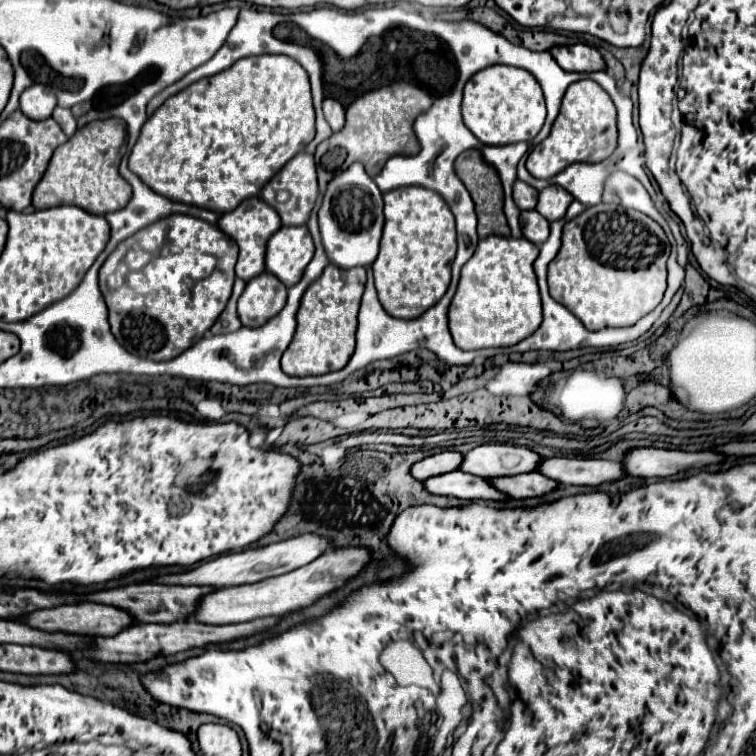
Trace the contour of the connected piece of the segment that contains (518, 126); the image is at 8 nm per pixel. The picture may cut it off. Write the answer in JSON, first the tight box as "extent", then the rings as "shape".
{"extent":[463,65,545,145],"shape":[[[491,65],[477,71],[463,91],[463,121],[485,145],[509,145],[533,141],[545,123],[545,99],[537,79],[519,67]]]}

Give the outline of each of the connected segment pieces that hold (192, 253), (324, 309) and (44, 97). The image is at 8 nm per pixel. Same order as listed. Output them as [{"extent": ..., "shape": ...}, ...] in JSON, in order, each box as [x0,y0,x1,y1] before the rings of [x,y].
[{"extent":[99,213,237,361],"shape":[[[183,213],[169,215],[141,229],[131,239],[121,241],[99,269],[99,287],[109,309],[109,325],[115,339],[129,353],[151,361],[175,359],[185,349],[195,345],[203,333],[211,329],[231,297],[237,251],[235,241],[217,225]]]},{"extent":[281,265,365,375],"shape":[[[327,265],[323,269],[321,277],[315,279],[301,297],[301,307],[297,311],[297,331],[281,357],[281,369],[287,375],[323,375],[329,371],[339,371],[347,365],[355,349],[357,311],[363,289],[365,267],[339,269],[335,265]]]},{"extent":[21,83,57,121],"shape":[[[33,83],[21,93],[21,111],[27,113],[27,117],[31,117],[33,121],[51,117],[55,105],[57,105],[55,91],[49,85]]]}]

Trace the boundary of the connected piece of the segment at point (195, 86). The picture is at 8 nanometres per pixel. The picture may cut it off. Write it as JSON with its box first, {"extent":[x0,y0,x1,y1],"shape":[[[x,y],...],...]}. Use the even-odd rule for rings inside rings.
{"extent":[129,55,315,213],"shape":[[[257,55],[239,59],[227,71],[191,83],[169,97],[143,125],[129,155],[129,169],[155,193],[205,207],[215,213],[235,209],[239,201],[259,195],[263,185],[315,137],[315,111],[307,71],[287,55]]]}

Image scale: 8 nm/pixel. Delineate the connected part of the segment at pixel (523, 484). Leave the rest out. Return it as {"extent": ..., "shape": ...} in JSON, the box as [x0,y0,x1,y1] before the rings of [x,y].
{"extent":[487,471,559,499],"shape":[[[537,471],[519,473],[513,477],[491,477],[487,481],[493,489],[499,489],[501,493],[515,497],[515,499],[541,497],[559,485],[547,477],[541,477],[541,473],[537,473]]]}

